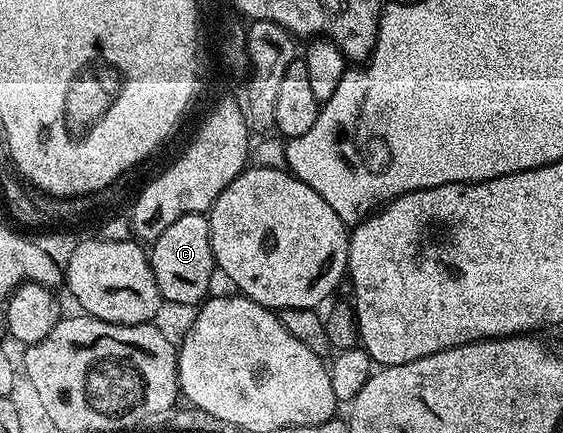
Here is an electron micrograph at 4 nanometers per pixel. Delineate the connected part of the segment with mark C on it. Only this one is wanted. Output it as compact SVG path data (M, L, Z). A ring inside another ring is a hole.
M186 215L181 217L181 221L173 221L173 225L169 225L169 229L165 229L165 233L150 244L149 258L157 289L166 302L168 299L171 303L191 308L202 304L212 290L211 278L217 275L208 216Z

